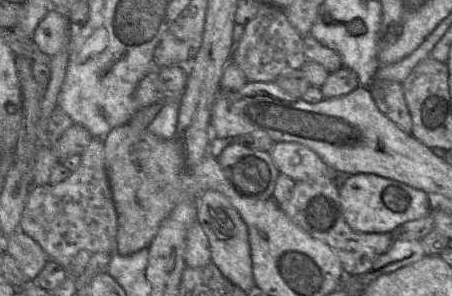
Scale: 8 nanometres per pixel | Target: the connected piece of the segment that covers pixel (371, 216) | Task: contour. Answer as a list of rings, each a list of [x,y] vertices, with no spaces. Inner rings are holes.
[[[370,173],[349,175],[339,186],[342,213],[355,231],[391,233],[407,221],[420,219],[432,211],[430,196],[404,183]]]

